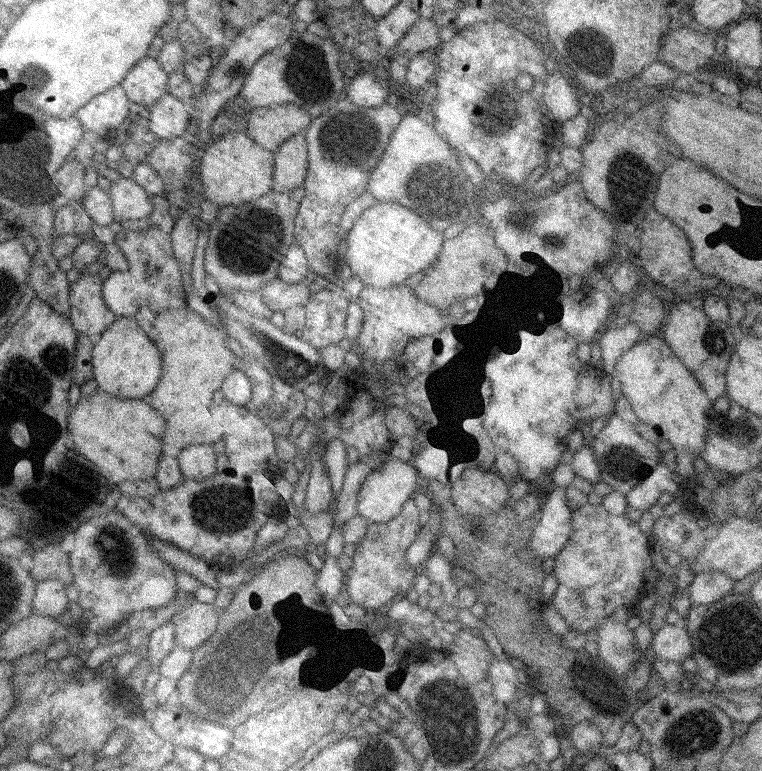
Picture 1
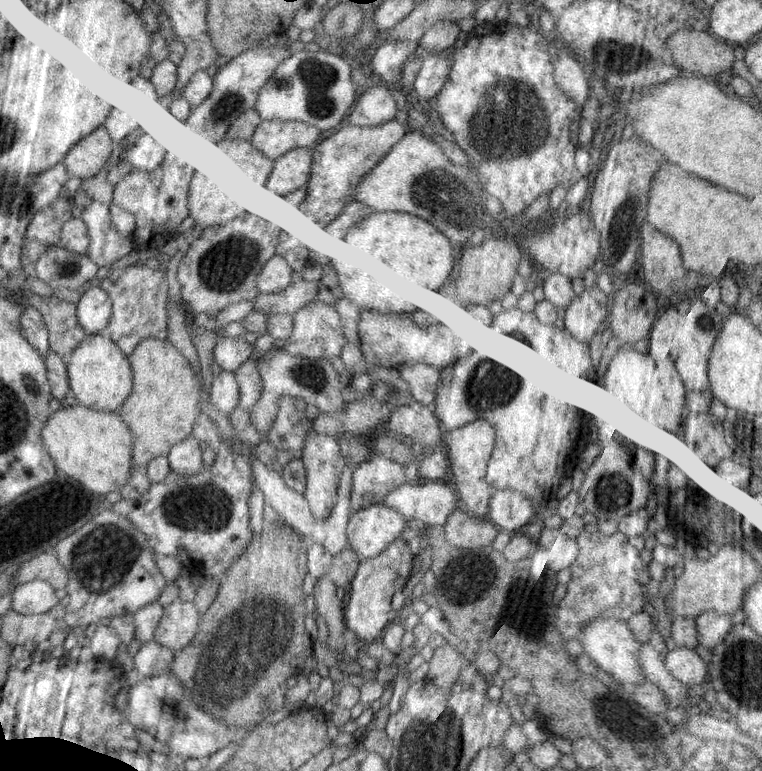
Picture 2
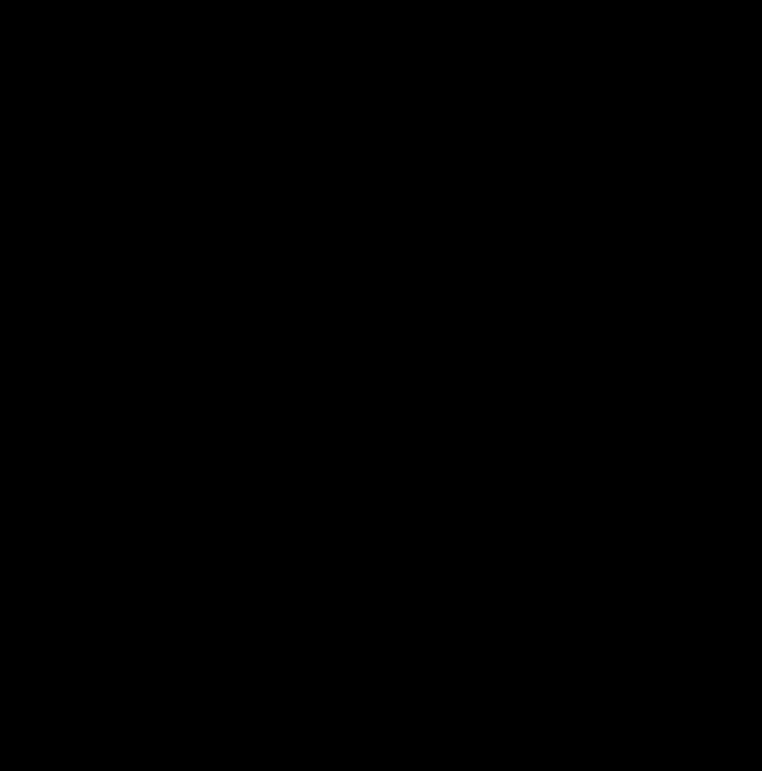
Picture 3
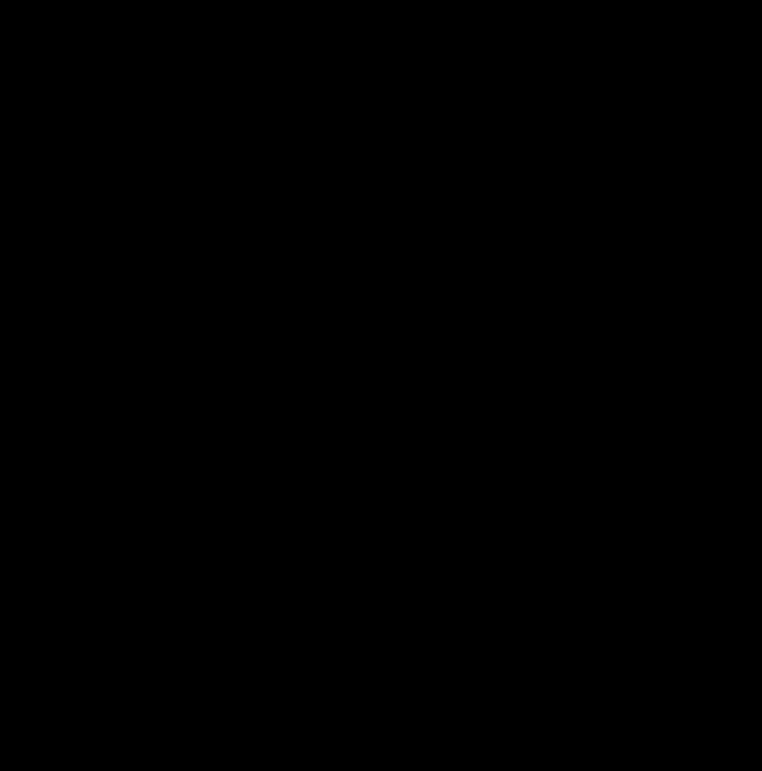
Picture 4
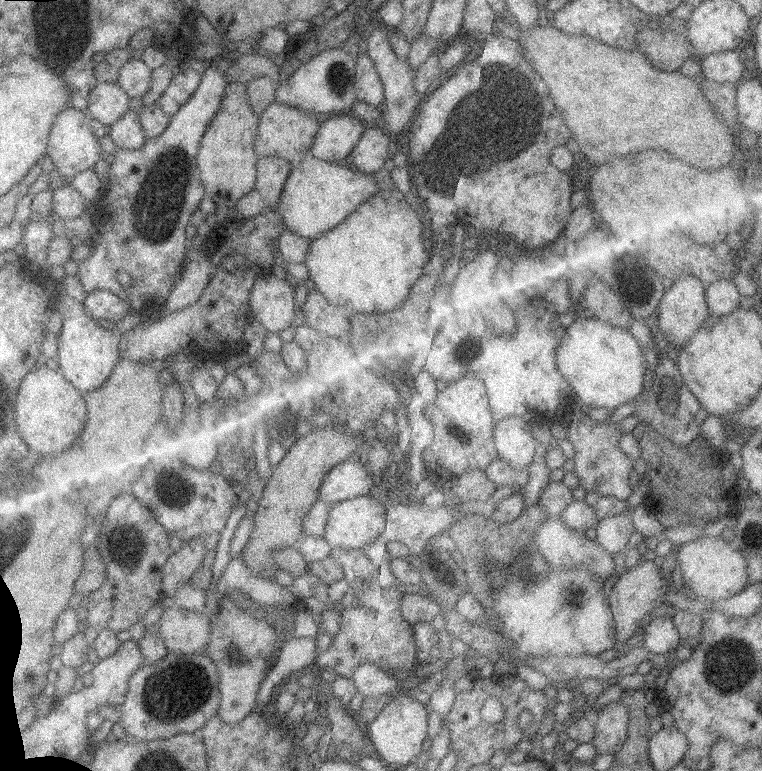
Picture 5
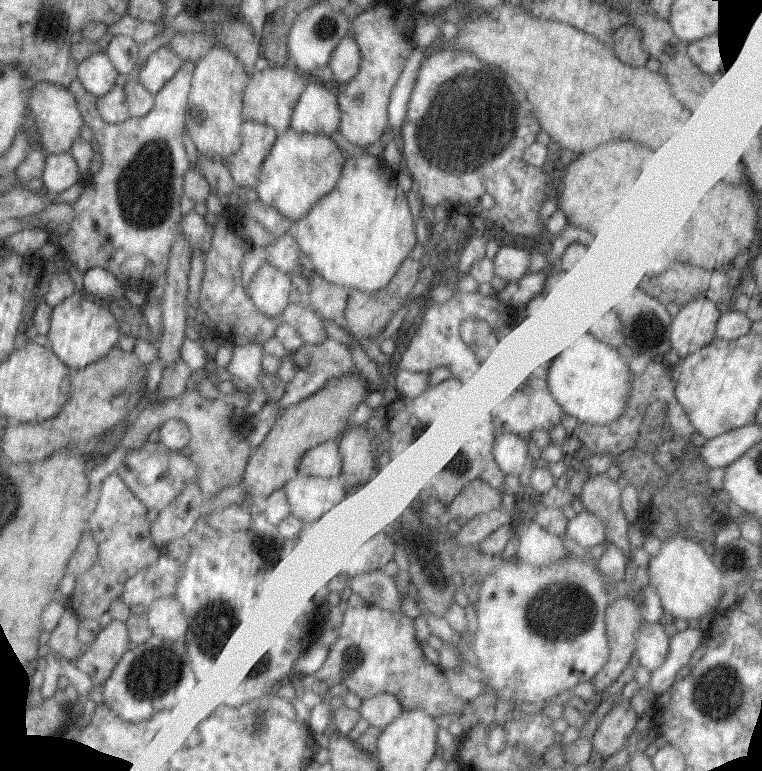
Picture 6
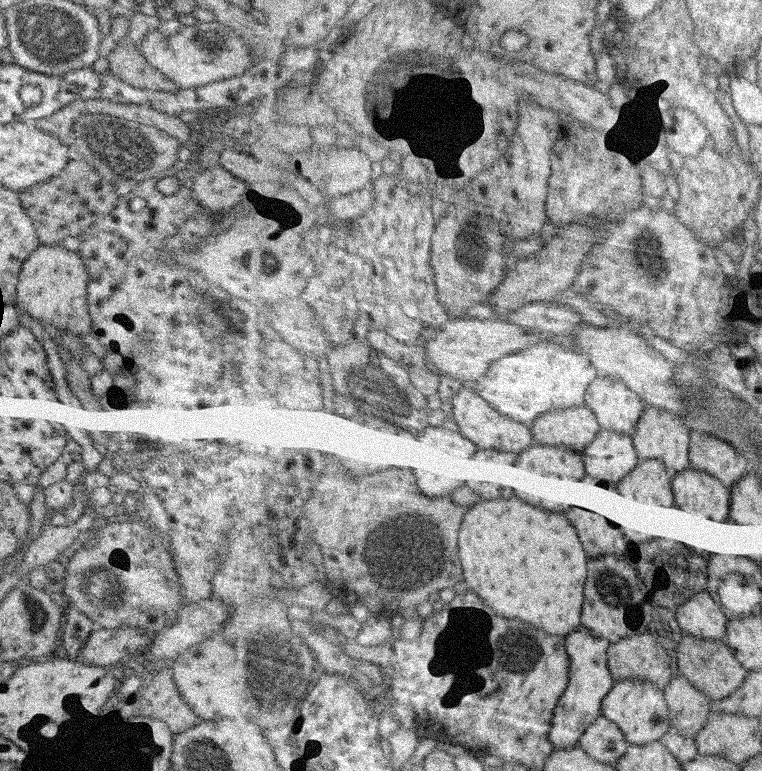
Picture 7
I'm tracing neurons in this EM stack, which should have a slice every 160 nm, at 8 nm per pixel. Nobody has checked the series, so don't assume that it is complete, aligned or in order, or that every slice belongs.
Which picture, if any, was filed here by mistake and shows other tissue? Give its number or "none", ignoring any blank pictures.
7

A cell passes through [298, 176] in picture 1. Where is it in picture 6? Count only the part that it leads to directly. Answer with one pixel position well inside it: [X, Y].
[255, 140]

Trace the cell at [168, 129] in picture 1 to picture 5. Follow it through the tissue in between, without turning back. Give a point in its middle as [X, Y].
[126, 132]

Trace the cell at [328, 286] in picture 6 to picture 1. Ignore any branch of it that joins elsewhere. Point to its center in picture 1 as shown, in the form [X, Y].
[278, 296]

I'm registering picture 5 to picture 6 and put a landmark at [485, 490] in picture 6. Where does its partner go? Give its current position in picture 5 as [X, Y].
[484, 468]

